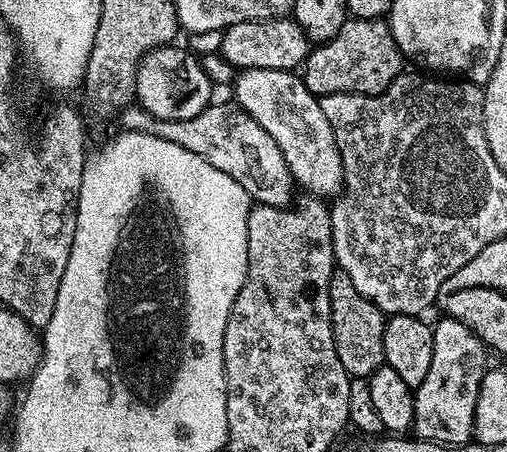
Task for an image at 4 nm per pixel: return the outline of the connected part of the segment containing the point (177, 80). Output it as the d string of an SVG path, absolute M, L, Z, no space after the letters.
M160 46L141 57L137 65L136 103L146 108L155 118L186 120L195 118L214 99L214 85L202 68L202 61L178 46Z

